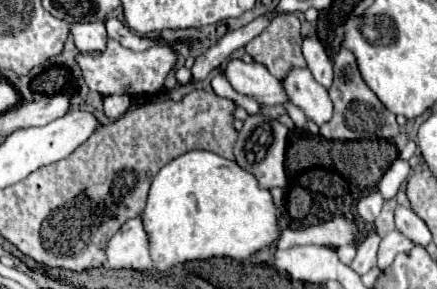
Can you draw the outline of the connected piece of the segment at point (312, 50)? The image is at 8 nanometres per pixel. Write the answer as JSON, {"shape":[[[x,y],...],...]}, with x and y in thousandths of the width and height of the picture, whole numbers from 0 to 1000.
{"shape":[[[703,128],[693,142],[693,190],[698,190],[703,232],[716,253],[721,280],[753,308],[762,287],[762,218],[748,197],[735,142],[725,128]]]}

